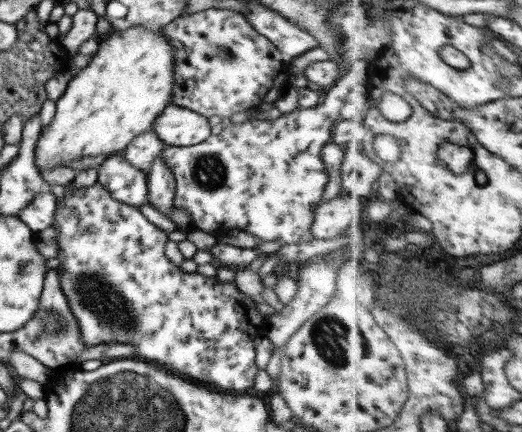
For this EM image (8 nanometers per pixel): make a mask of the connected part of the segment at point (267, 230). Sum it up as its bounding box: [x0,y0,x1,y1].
[162,52,371,246]

